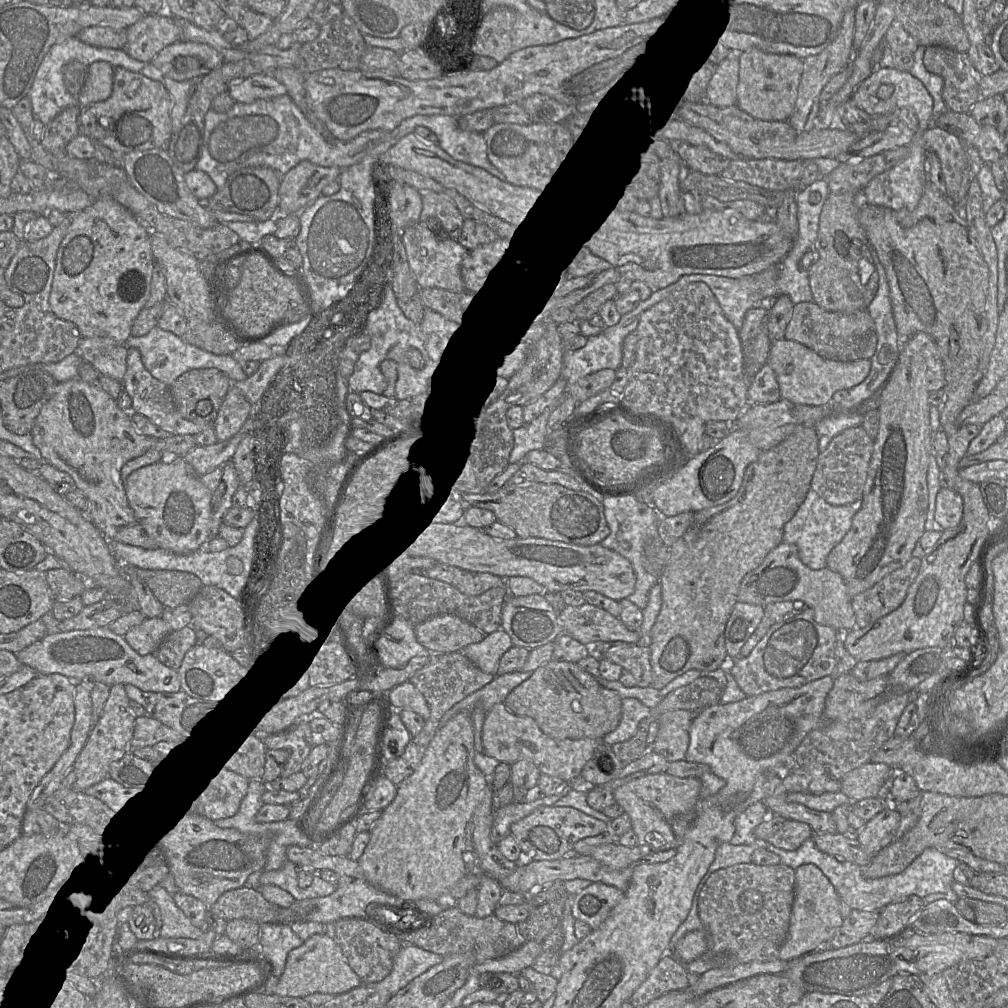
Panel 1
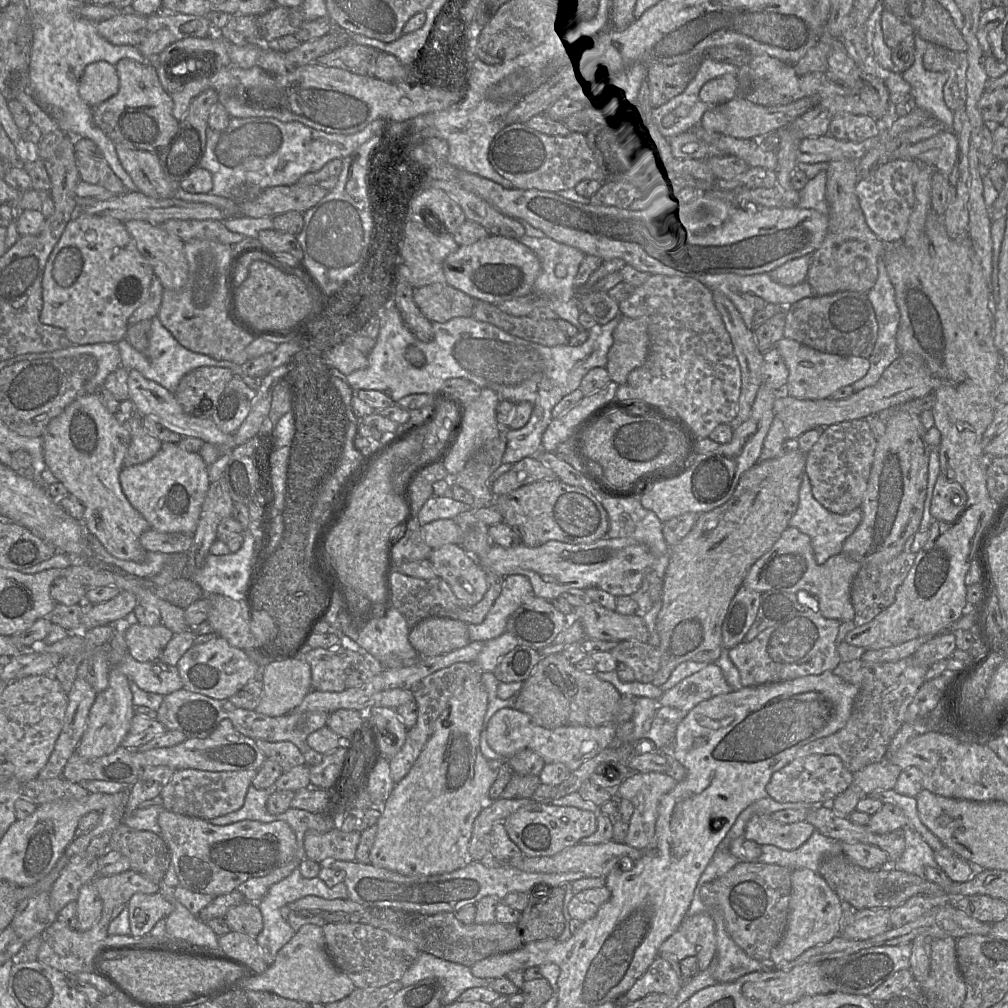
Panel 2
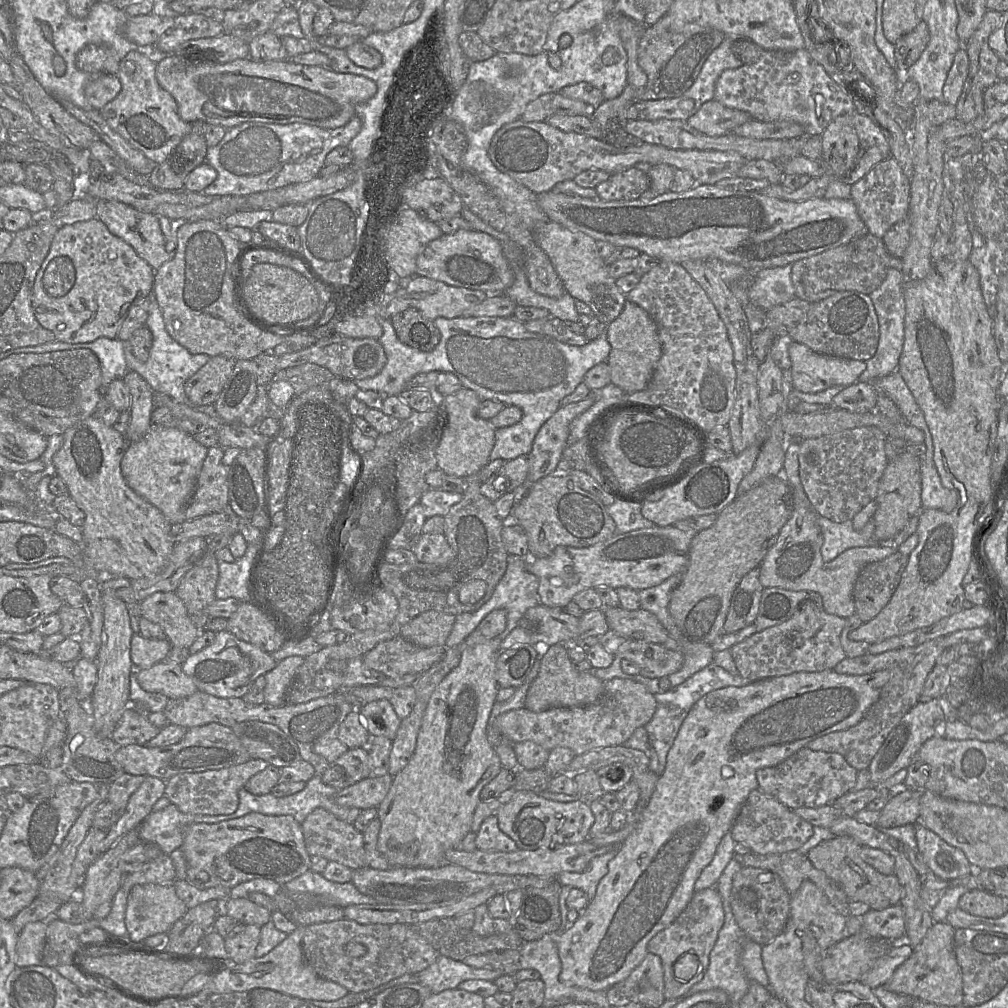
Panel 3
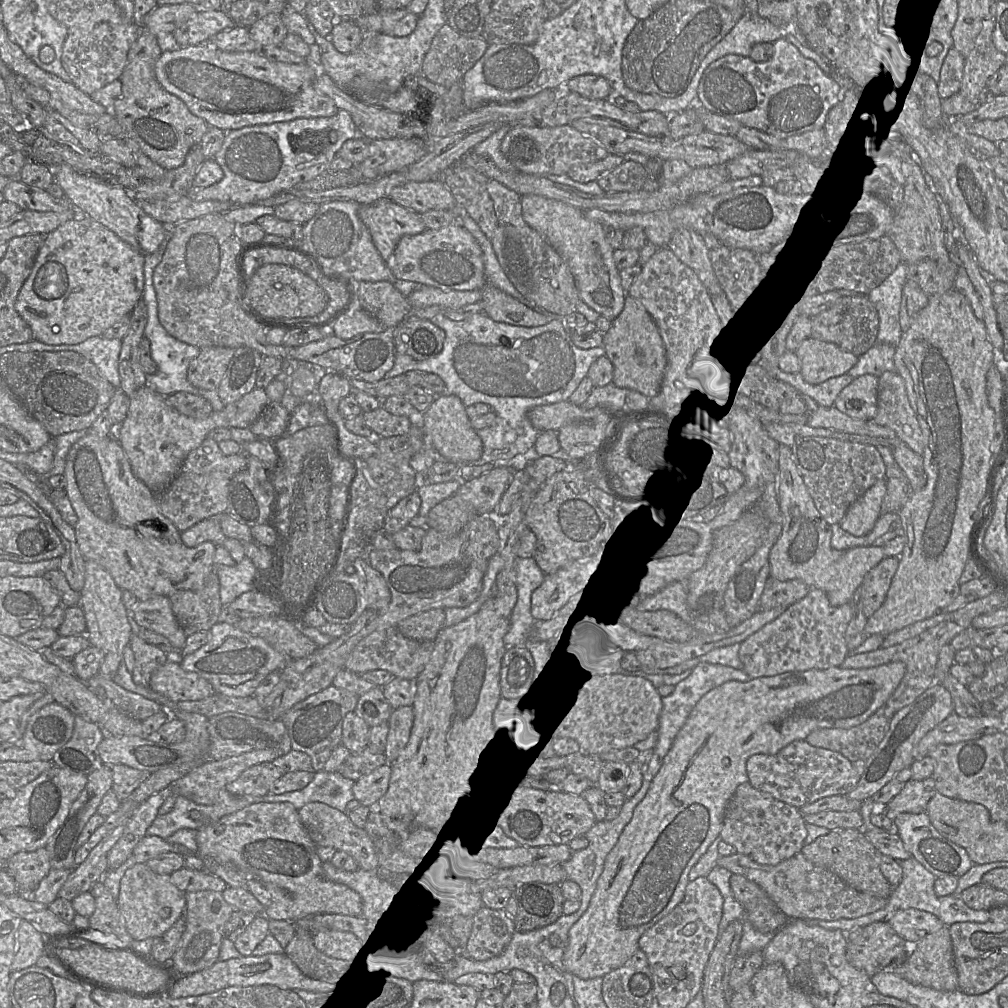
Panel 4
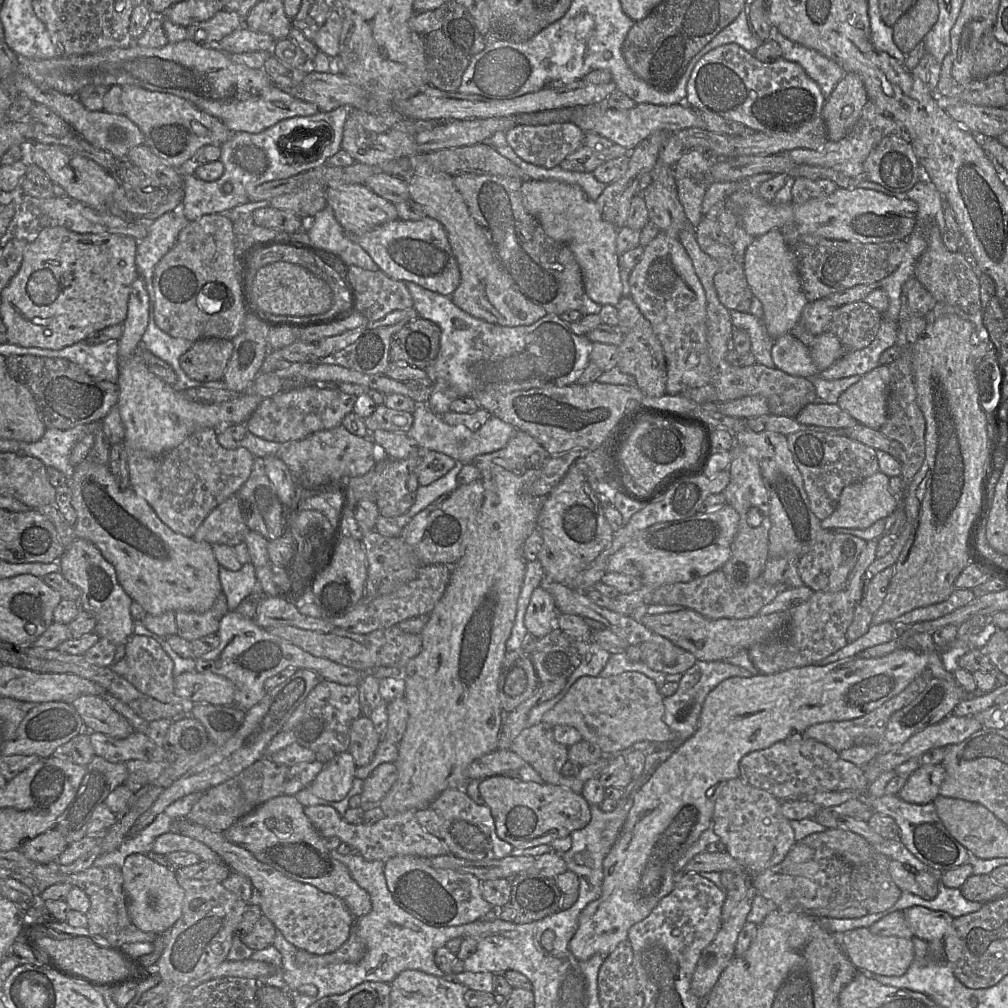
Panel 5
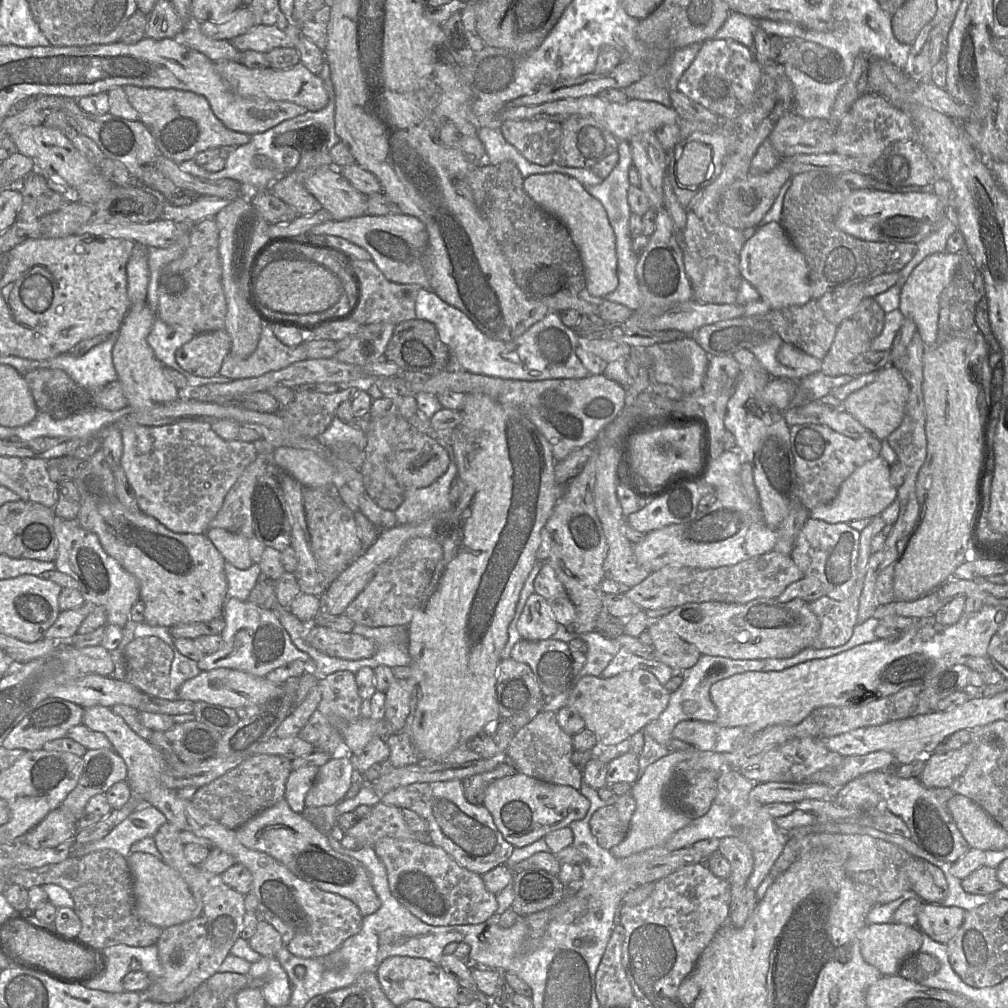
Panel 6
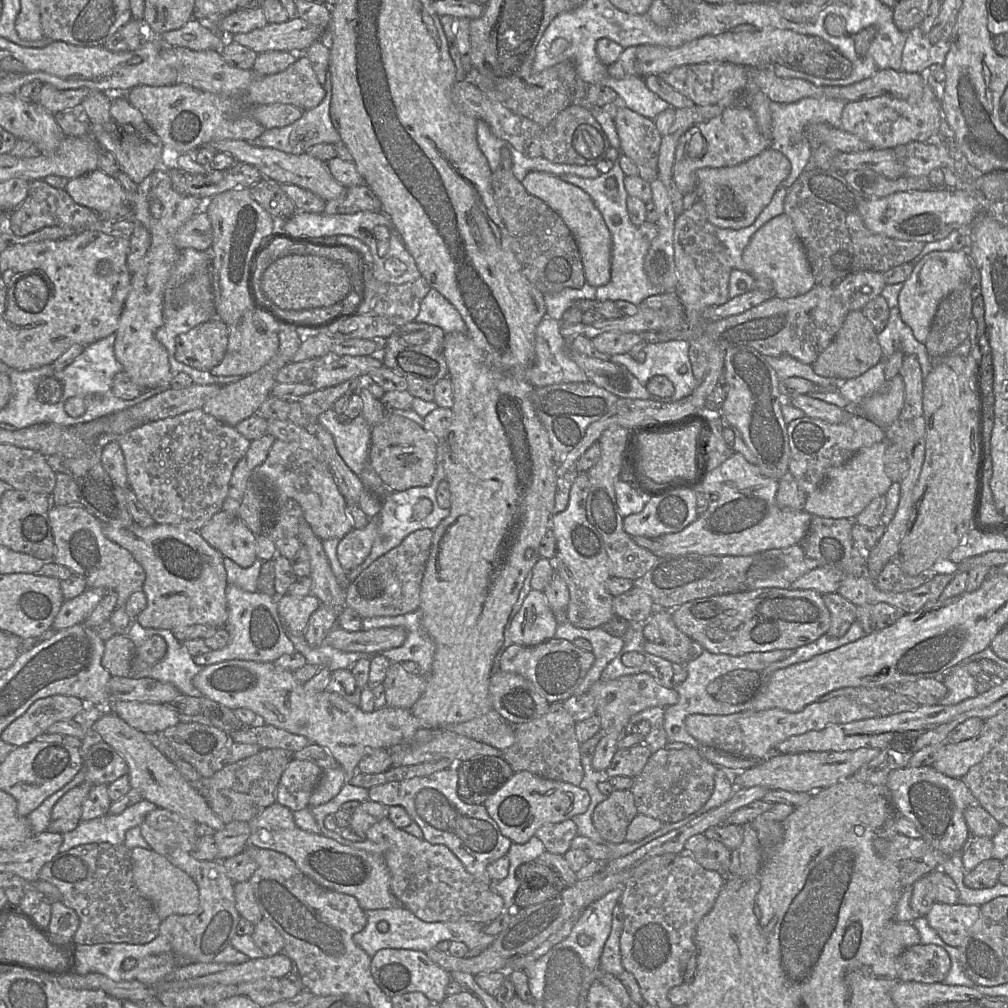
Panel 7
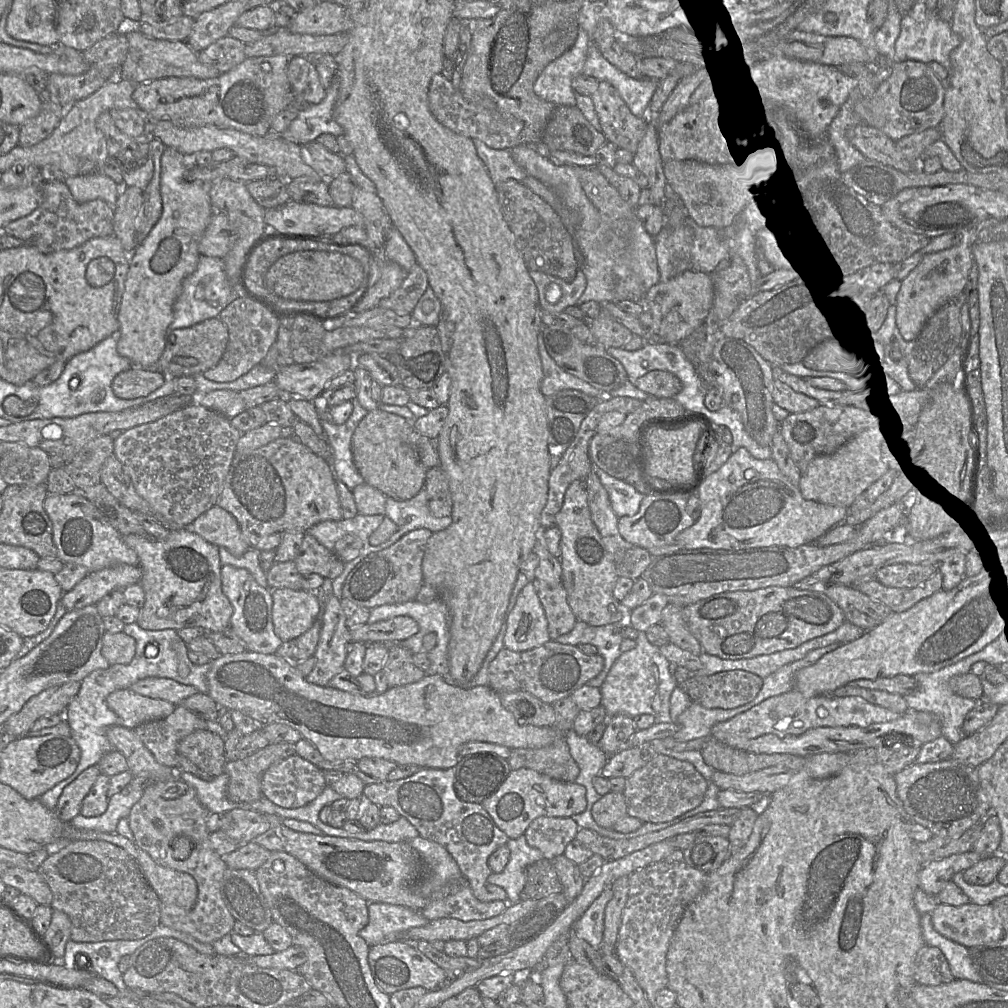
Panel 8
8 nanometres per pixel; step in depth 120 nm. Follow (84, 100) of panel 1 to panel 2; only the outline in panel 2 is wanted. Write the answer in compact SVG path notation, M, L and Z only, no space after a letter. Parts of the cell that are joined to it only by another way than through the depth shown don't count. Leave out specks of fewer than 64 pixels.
M105 61L89 64L78 83L81 99L90 107L96 107L119 91L119 76L114 65Z

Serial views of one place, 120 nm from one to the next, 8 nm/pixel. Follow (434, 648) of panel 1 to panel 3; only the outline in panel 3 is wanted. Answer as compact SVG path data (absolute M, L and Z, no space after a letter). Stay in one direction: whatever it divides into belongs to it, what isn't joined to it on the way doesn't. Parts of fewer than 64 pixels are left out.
M430 610L403 625L400 635L420 647L445 646L454 622L454 615Z

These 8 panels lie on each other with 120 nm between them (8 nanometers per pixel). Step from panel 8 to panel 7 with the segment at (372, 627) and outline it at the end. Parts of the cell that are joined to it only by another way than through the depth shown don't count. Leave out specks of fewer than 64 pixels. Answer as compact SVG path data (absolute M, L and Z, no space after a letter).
M383 627L349 632L333 628L325 637L324 644L343 652L377 654L382 650L399 647L407 636L403 627Z

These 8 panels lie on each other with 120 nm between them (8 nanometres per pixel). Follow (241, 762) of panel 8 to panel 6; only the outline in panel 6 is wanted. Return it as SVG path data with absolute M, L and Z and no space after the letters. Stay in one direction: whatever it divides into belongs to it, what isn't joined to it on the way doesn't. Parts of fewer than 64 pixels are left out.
M254 754L221 777L196 789L192 803L223 826L237 830L263 810L284 798L291 761L280 755Z

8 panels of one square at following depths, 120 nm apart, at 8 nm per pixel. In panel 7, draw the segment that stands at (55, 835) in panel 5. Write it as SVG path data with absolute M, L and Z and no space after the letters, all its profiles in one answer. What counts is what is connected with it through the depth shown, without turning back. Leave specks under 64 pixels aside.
M84 781L70 789L52 808L47 831L65 834L74 830L81 821L82 804L93 785Z

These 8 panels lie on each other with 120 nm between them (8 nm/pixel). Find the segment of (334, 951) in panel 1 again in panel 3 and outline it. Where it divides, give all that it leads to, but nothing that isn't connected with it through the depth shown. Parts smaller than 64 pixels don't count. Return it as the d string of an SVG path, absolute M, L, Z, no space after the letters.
M297 925L294 932L262 957L255 957L245 963L231 964L216 975L211 975L210 981L198 994L247 992L255 988L264 988L283 994L301 998L305 1001L335 1001L349 993L349 991L338 983L319 977L314 970L308 966L301 949L301 942L306 926Z

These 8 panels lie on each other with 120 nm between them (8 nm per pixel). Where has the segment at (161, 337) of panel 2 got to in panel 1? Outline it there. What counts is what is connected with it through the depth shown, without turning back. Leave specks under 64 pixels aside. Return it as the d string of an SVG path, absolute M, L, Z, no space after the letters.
M158 325L152 328L145 336L130 336L126 340L125 346L128 349L138 349L145 368L155 379L168 387L170 387L180 375L192 369L216 368L224 372L232 382L244 381L248 377L240 363L237 362L232 355L215 355L204 351L194 345L183 342L178 336L172 332L161 329Z

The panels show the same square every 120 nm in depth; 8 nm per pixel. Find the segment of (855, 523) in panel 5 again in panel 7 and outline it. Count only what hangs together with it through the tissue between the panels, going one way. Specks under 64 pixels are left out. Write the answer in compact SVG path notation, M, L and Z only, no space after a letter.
M884 442L864 447L843 465L830 469L824 483L806 495L804 511L824 518L855 518L874 498L885 495L892 484L884 470L886 447Z

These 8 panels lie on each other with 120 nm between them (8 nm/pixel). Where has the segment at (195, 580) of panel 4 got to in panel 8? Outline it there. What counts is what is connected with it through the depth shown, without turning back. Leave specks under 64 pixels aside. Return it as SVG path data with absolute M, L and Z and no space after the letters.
M190 528L170 529L166 539L129 534L123 536L127 546L132 548L142 570L140 584L145 593L145 603L140 609L136 623L144 630L202 627L207 632L223 631L230 626L233 607L222 591L221 562L218 546L207 542Z

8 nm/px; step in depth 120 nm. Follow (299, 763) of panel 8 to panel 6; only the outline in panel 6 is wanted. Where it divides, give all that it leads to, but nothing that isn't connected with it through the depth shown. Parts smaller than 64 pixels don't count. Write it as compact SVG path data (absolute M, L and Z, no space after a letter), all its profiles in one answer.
M303 766L291 771L286 781L284 798L294 812L303 812L305 797L314 783L318 768L317 766Z

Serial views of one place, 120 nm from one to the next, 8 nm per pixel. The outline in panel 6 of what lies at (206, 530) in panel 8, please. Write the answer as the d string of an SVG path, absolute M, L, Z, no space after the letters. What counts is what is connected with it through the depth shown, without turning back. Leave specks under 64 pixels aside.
M209 528L205 533L226 562L246 570L254 563L249 554L249 538L222 528Z

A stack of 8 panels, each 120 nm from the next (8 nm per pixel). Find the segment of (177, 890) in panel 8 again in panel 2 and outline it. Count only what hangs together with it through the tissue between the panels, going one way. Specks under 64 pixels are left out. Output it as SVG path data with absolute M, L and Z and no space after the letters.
M160 892L154 894L135 893L127 903L131 935L147 935L156 923L166 918L173 905Z

